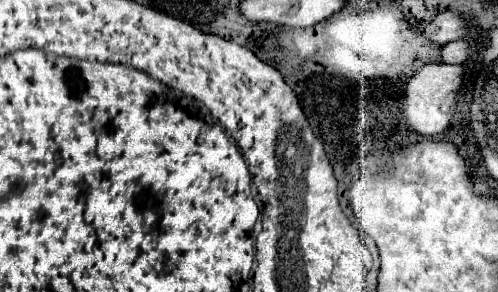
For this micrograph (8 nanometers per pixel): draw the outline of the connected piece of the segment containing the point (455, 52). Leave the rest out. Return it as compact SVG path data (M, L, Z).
M466 40L448 42L442 46L442 62L446 64L464 64L470 56L470 44Z

